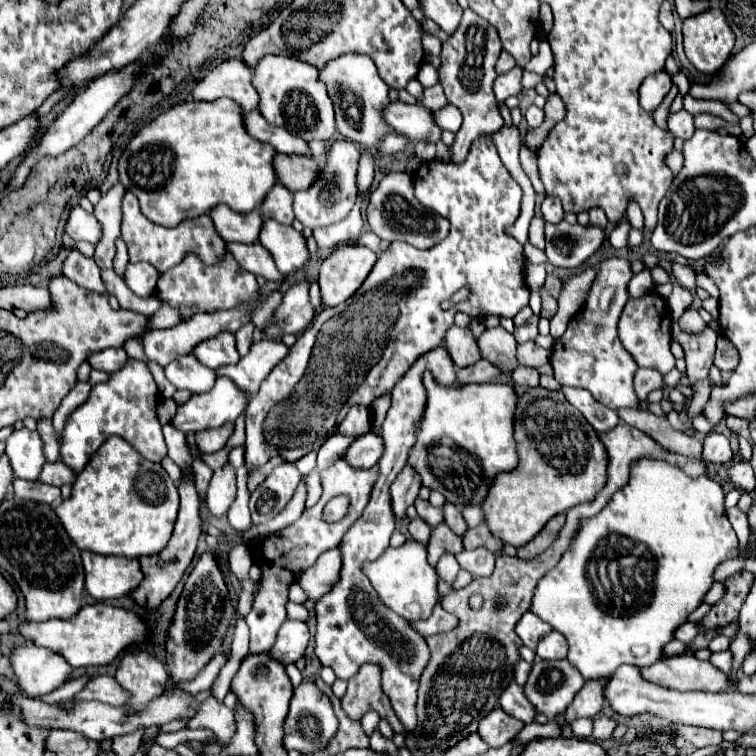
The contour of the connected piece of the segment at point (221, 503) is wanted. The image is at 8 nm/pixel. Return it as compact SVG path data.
M227 463L221 469L215 469L213 479L207 489L207 509L213 517L221 517L229 511L235 501L235 469Z

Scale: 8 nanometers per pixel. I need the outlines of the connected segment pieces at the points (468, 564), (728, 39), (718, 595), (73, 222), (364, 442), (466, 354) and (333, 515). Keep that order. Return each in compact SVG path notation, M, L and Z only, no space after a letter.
M479 547L473 551L461 551L457 555L457 563L461 565L461 569L469 571L471 575L487 577L495 569L495 555L489 553L485 547Z
M707 9L683 21L683 45L691 65L707 75L721 69L733 51L735 35L721 9Z
M714 582L711 589L706 593L703 603L707 603L709 605L714 604L723 597L725 590L723 582Z
M75 207L69 215L69 221L65 225L65 233L71 239L85 239L91 245L97 245L103 237L103 231L95 219L95 215L89 215L83 207Z
M365 433L349 445L345 459L355 469L371 469L373 465L377 465L381 453L383 453L383 439L377 433Z
M451 327L445 337L445 347L457 367L469 367L481 359L477 339L471 335L471 329Z
M337 495L323 509L323 521L325 523L337 523L337 519L343 519L343 515L347 515L347 507L349 507L347 495Z

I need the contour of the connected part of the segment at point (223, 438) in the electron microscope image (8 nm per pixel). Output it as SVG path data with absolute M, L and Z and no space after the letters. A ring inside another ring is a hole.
M227 423L223 427L219 427L219 429L197 431L197 447L199 447L199 451L201 453L207 453L207 455L221 451L227 445L233 429L235 429L235 425L233 423Z

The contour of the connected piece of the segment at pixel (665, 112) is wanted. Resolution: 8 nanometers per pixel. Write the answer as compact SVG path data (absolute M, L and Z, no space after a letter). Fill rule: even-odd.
M673 85L673 87L671 87L671 91L667 93L661 105L654 112L653 118L655 119L655 123L657 123L657 125L662 129L668 129L667 119L669 116L669 107L677 93L679 93L679 89L677 89L677 85Z

